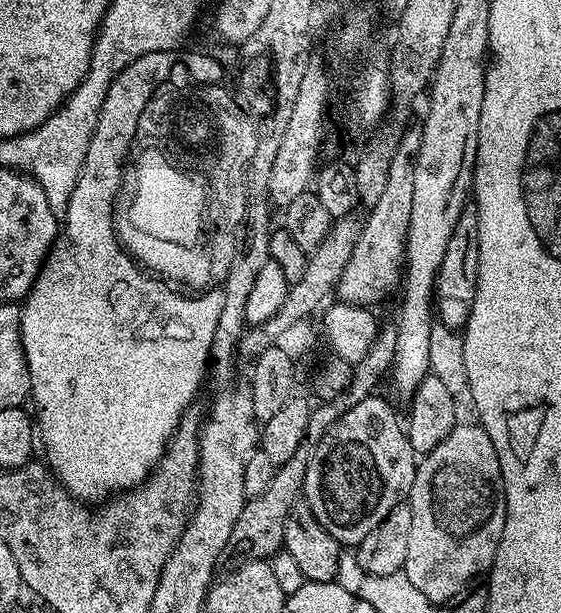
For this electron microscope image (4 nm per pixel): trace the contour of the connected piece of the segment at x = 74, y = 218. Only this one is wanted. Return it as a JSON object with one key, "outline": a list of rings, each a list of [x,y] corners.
{"outline":[[[167,50],[153,51],[147,56],[139,56],[139,60],[135,60],[127,68],[123,68],[118,74],[113,77],[113,83],[107,88],[107,100],[103,100],[103,108],[99,112],[99,124],[95,128],[95,132],[91,136],[91,144],[87,148],[87,160],[83,160],[83,172],[79,172],[79,180],[75,192],[71,192],[71,200],[65,205],[65,213],[63,215],[63,225],[60,227],[57,241],[53,243],[50,248],[45,262],[41,265],[41,271],[37,277],[37,283],[33,285],[29,295],[23,300],[21,306],[21,343],[23,344],[23,352],[27,360],[27,368],[31,376],[31,394],[35,398],[38,405],[38,414],[35,419],[36,429],[39,431],[39,442],[45,445],[44,461],[47,463],[53,475],[62,486],[66,487],[74,498],[86,504],[100,504],[110,496],[116,496],[122,492],[128,492],[141,485],[150,474],[157,468],[157,461],[165,454],[165,445],[169,443],[170,438],[173,437],[174,430],[177,429],[179,420],[184,416],[185,411],[194,405],[193,397],[197,394],[197,389],[201,386],[201,381],[207,378],[207,367],[211,362],[211,349],[213,341],[215,340],[215,324],[219,324],[219,312],[223,312],[223,293],[220,289],[209,290],[209,298],[197,298],[197,302],[185,302],[185,298],[173,298],[173,294],[169,294],[169,290],[161,290],[161,286],[155,285],[154,282],[145,282],[145,278],[141,278],[141,274],[137,274],[137,270],[133,270],[133,266],[129,266],[129,258],[125,258],[125,254],[121,254],[121,250],[117,250],[115,241],[109,229],[108,212],[111,210],[109,205],[109,197],[111,197],[111,188],[117,185],[117,174],[121,174],[121,158],[125,158],[125,146],[129,146],[129,138],[133,138],[133,126],[143,126],[143,119],[141,119],[141,106],[145,106],[145,98],[149,98],[149,89],[169,71],[169,65],[174,55]]]}

